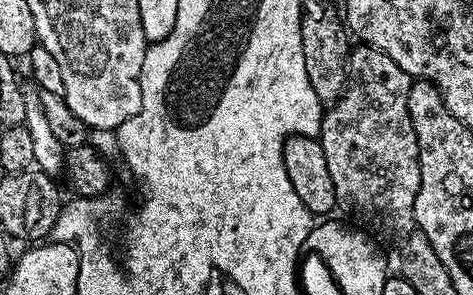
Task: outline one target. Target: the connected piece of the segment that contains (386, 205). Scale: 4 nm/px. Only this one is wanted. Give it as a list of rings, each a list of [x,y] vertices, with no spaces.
[[[364,44],[354,45],[350,49],[348,67],[349,79],[345,81],[343,97],[332,108],[326,109],[329,110],[326,114],[324,111],[319,122],[319,141],[323,156],[327,156],[327,169],[331,171],[331,180],[335,184],[338,207],[342,211],[345,209],[350,214],[348,217],[364,227],[370,235],[378,239],[386,238],[397,244],[414,233],[413,209],[421,183],[417,159],[419,144],[407,108],[407,96],[414,79],[403,72],[403,68],[399,68],[399,64],[391,60],[391,56]]]

